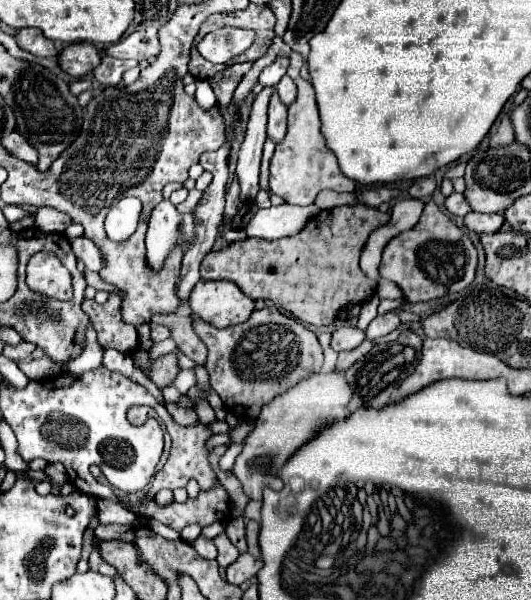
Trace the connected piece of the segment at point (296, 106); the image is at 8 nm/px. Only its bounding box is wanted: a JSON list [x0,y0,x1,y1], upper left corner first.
[270,66,356,206]

